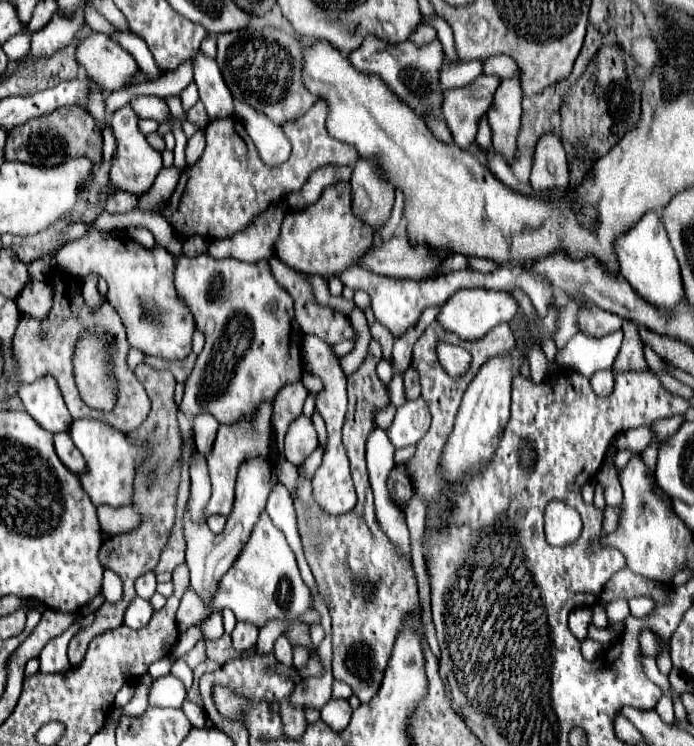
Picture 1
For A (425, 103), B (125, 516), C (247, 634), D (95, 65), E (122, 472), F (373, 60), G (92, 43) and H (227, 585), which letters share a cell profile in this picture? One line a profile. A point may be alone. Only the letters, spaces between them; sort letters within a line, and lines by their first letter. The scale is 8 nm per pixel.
A F
B
C
D G
E
H

